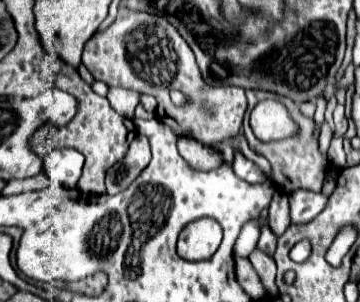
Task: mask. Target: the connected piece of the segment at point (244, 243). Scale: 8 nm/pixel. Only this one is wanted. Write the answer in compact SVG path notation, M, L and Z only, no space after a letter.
M253 218L251 222L243 224L243 230L235 242L235 256L247 258L255 250L257 240L259 240L259 222L261 218Z

